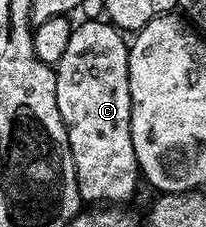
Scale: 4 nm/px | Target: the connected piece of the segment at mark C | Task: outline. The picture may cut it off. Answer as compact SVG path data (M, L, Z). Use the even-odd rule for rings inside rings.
M101 20L101 22L84 22L77 25L70 36L70 44L66 44L66 52L62 52L62 60L55 64L56 71L56 95L58 96L58 112L62 124L66 128L68 137L68 151L72 153L74 168L76 169L76 191L80 194L81 203L84 204L124 204L136 194L136 185L141 185L142 175L140 165L134 152L134 140L132 139L132 97L130 96L130 76L128 75L128 48L129 43L124 42L125 35L117 30L111 22Z

